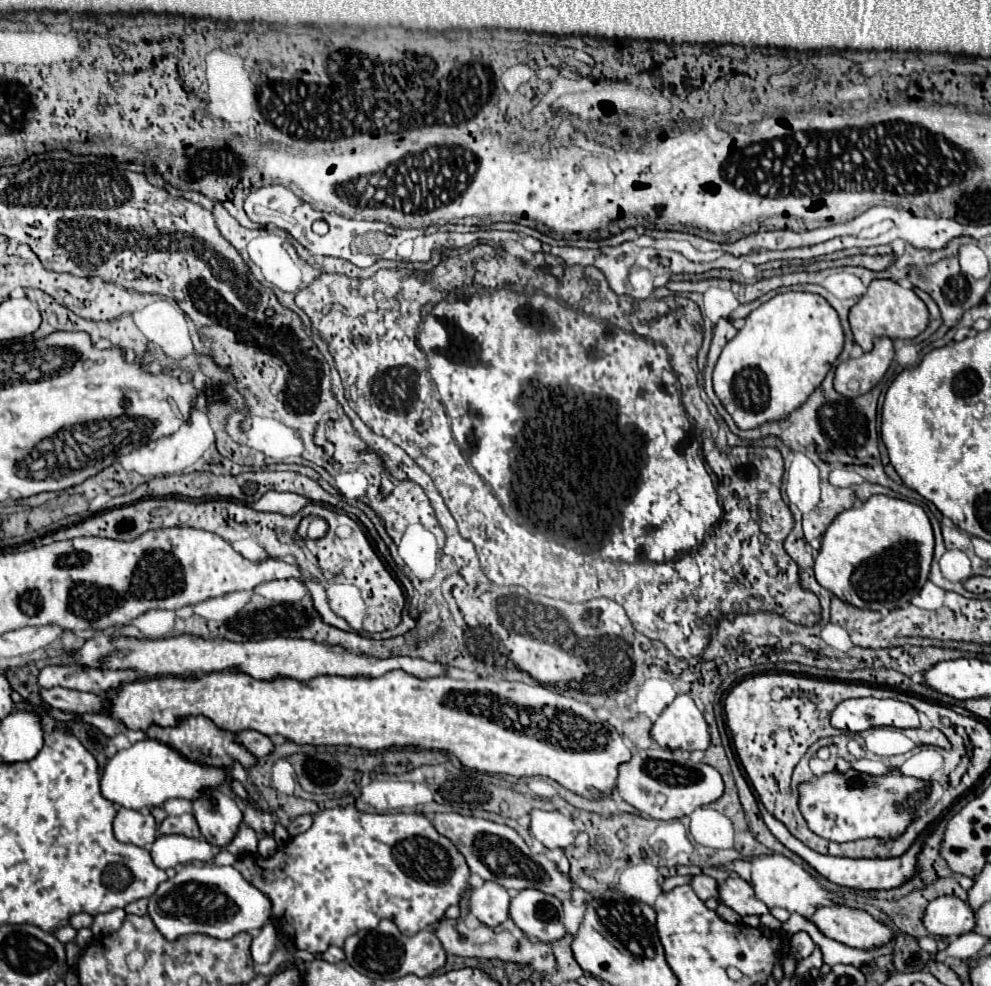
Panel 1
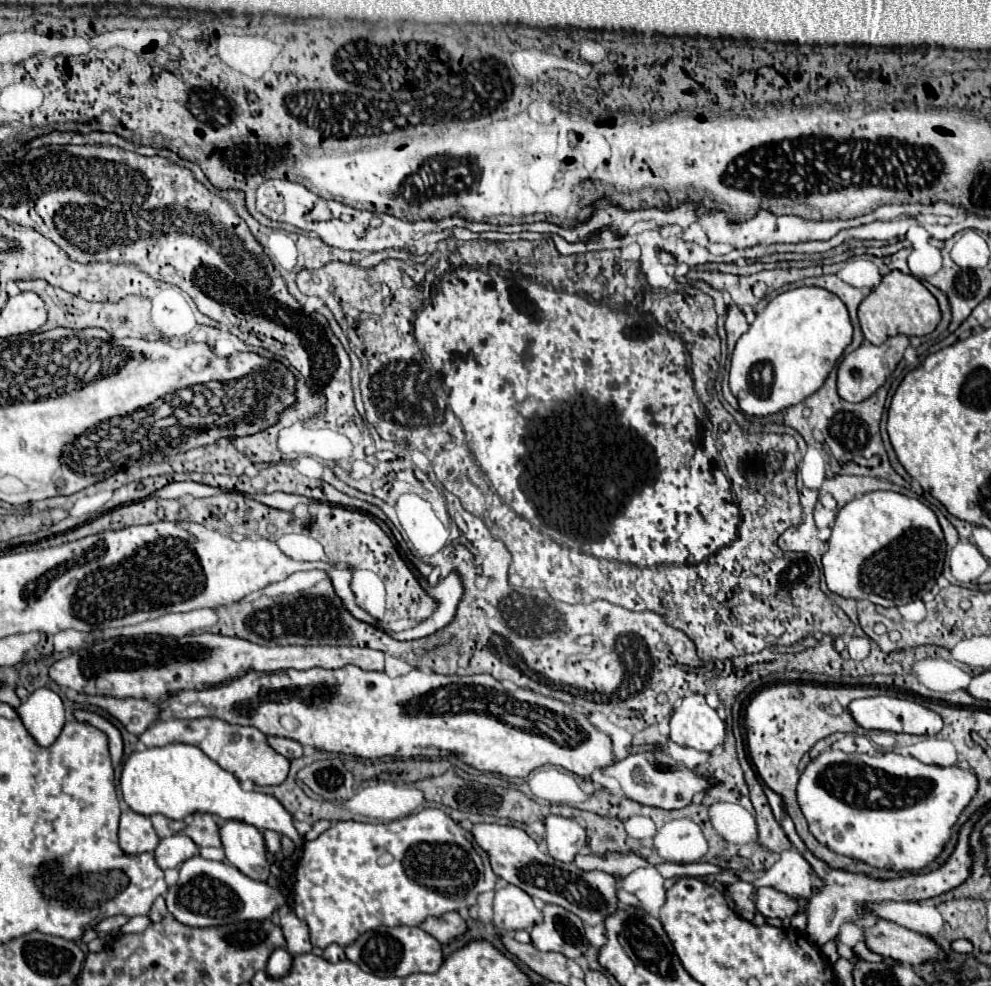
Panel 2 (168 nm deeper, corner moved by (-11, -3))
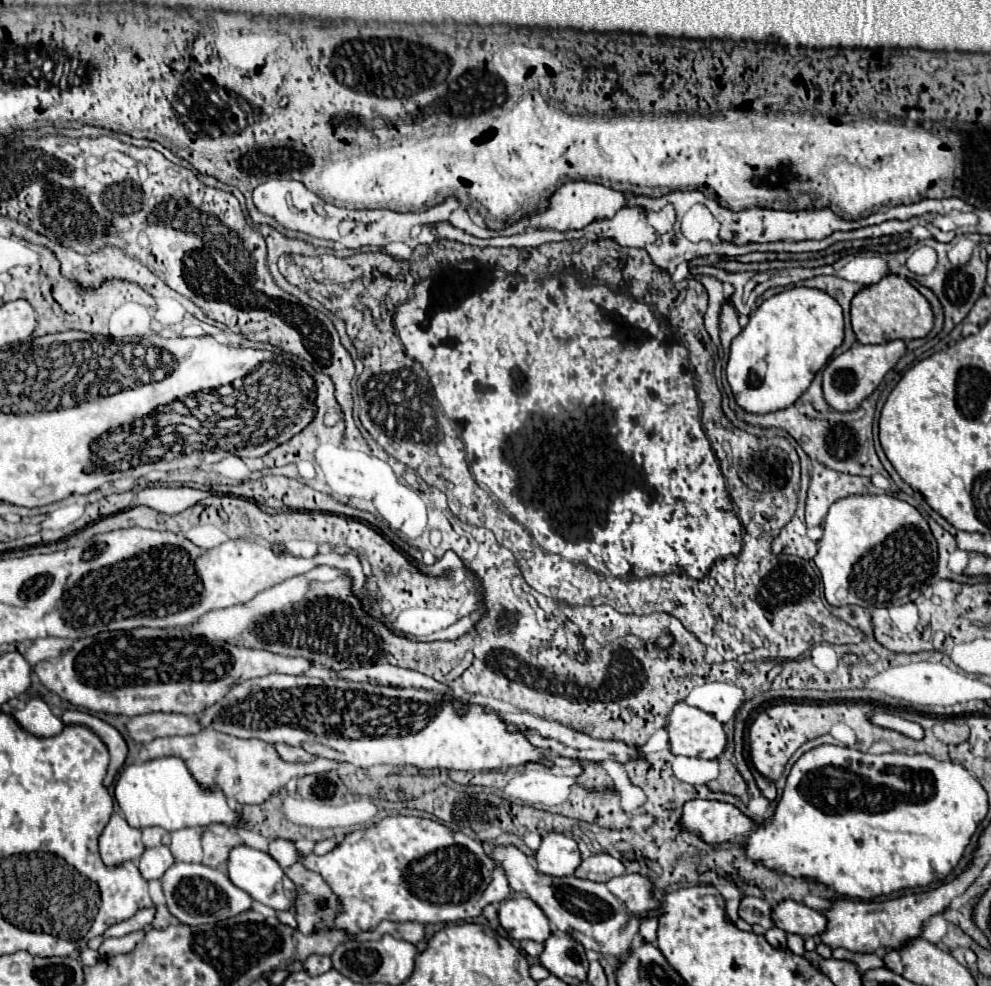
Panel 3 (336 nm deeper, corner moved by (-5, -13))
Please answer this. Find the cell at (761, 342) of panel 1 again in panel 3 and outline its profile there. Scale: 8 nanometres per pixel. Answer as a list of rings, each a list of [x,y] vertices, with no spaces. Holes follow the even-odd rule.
[[[794,287],[766,299],[750,315],[742,333],[732,339],[726,377],[736,405],[754,415],[774,413],[794,405],[842,341],[842,307],[828,293]]]

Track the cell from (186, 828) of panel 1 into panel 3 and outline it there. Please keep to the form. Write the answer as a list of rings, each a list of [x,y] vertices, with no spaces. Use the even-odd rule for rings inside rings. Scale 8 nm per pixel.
[[[210,825],[202,833],[204,859],[202,863],[208,867],[216,867],[218,863],[226,863],[228,851],[238,845],[240,839],[226,825]]]

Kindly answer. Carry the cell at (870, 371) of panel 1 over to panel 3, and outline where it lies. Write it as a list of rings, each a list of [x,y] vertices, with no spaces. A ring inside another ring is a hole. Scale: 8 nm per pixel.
[[[900,339],[882,345],[862,345],[862,343],[852,345],[848,351],[832,359],[822,373],[826,403],[836,411],[854,411],[866,397],[872,395],[872,391],[880,385],[884,375],[896,365],[896,361],[904,355],[904,351],[906,345]]]

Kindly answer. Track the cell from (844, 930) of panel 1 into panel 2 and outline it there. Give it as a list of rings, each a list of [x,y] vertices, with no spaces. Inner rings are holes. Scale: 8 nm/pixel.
[[[880,921],[878,925],[864,929],[864,933],[870,951],[896,959],[900,963],[920,965],[926,961],[942,963],[948,959],[948,955],[934,939],[910,931],[892,921]]]

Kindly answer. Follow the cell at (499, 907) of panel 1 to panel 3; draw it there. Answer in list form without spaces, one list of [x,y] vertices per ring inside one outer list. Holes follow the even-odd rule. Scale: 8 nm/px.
[[[522,895],[498,903],[498,921],[514,941],[532,939],[536,943],[544,943],[552,933],[548,919],[540,911],[540,907],[532,899]]]

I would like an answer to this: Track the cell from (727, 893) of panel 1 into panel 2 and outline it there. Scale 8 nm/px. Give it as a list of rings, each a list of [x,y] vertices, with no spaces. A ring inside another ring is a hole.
[[[756,889],[756,907],[764,917],[794,917],[806,911],[808,901],[804,897],[790,897],[776,889]]]

